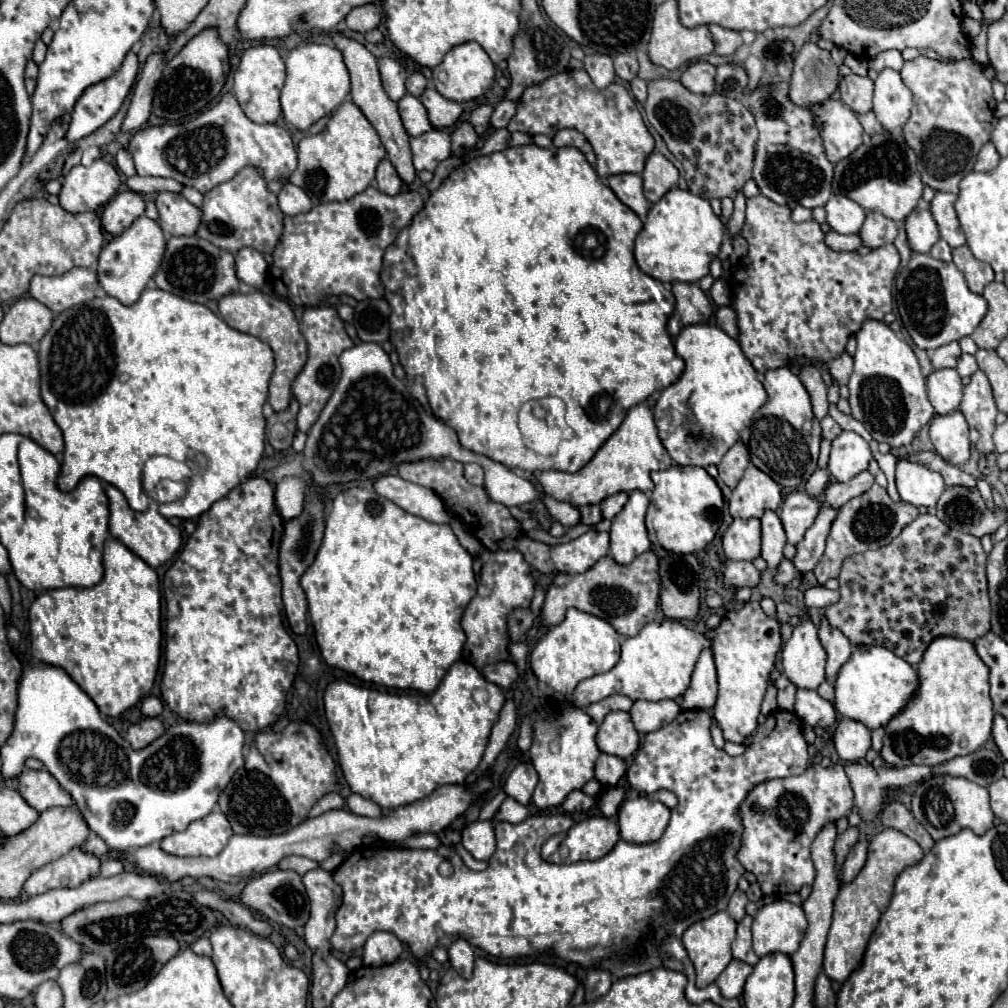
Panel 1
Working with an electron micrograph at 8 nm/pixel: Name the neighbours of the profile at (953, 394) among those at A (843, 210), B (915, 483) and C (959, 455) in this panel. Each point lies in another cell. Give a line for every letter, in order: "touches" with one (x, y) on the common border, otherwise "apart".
A: apart
B: apart
C: touches (946, 413)

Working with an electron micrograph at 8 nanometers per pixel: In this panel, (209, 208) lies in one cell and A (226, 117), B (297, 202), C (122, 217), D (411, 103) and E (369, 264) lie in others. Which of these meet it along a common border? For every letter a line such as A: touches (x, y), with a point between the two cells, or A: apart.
A: touches (229, 179)
B: touches (278, 206)
C: apart
D: apart
E: touches (280, 235)

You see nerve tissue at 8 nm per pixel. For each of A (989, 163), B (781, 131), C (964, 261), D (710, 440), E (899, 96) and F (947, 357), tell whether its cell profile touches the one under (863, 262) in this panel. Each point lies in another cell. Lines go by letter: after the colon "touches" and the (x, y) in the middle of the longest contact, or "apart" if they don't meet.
A: apart
B: touches (775, 202)
C: apart
D: touches (747, 358)
E: apart
F: apart

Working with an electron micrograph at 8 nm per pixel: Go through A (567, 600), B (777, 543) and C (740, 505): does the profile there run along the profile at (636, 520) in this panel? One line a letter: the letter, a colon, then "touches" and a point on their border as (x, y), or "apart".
A: touches (630, 561)
B: apart
C: apart

